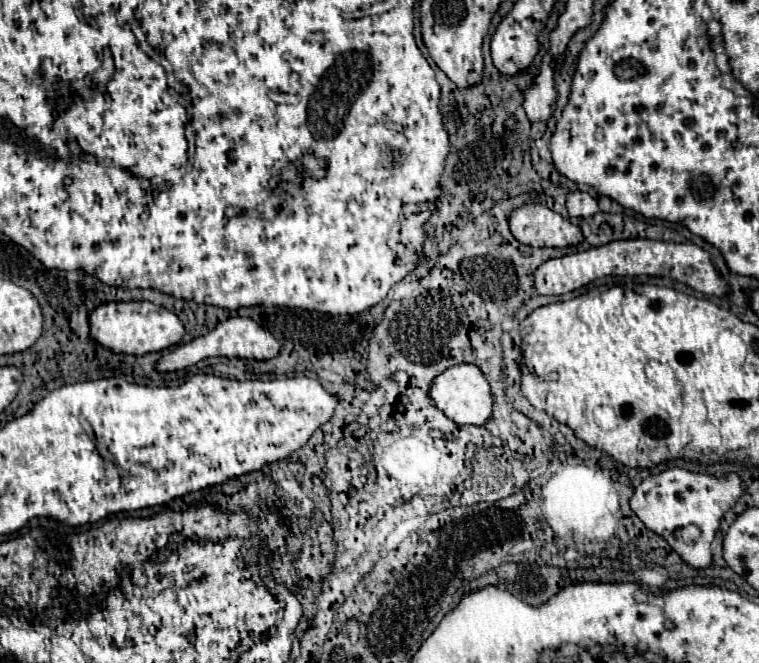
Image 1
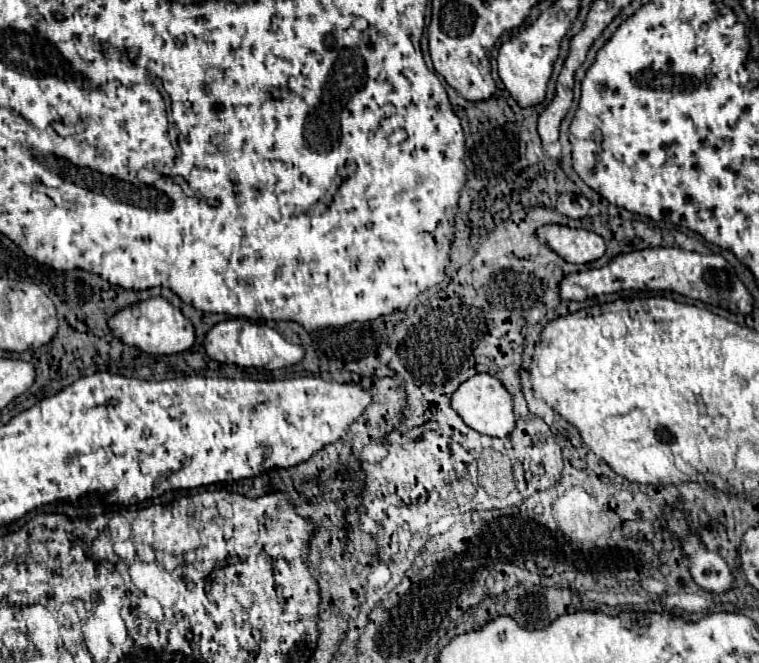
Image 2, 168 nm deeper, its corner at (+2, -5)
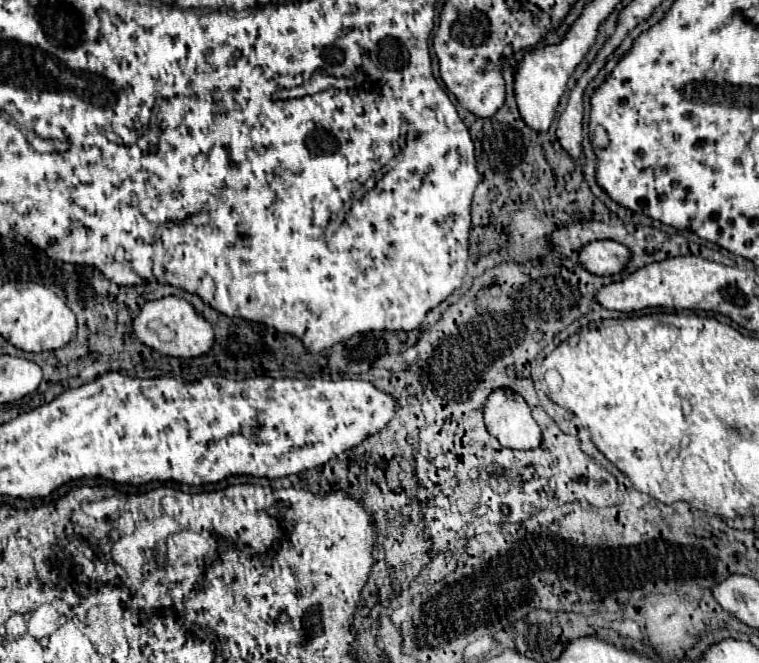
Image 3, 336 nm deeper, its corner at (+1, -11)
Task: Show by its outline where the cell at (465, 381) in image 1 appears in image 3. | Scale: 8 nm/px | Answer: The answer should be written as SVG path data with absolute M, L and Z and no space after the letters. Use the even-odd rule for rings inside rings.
M510 389L490 393L484 407L486 429L510 449L536 449L542 443L542 431L528 403Z

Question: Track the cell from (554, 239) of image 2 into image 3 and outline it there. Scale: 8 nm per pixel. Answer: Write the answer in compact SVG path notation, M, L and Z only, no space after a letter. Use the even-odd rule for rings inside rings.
M594 241L580 251L582 267L600 277L624 271L630 257L630 249L618 241Z

